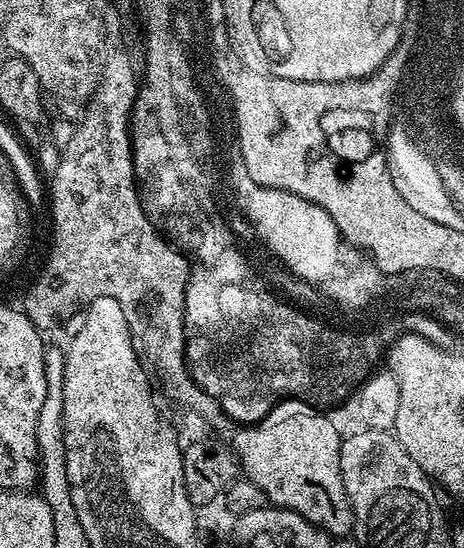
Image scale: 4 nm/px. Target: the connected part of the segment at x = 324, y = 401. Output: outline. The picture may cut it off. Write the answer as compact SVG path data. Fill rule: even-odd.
M249 296L249 302L241 302L237 310L241 310L241 318L249 314L249 318L245 318L245 326L237 326L241 334L233 334L233 326L213 326L213 330L205 326L205 334L201 334L201 338L193 334L193 322L201 322L201 318L197 318L193 310L185 310L185 366L195 385L203 388L207 396L213 397L225 415L238 424L256 424L266 418L278 402L286 400L308 402L318 408L333 408L357 390L373 370L369 365L373 354L369 354L369 350L365 350L365 354L361 354L361 350L353 354L353 346L325 346L325 330L314 322L305 322L293 310L281 310L281 306L277 306L277 310L257 310L257 298L252 296Z

